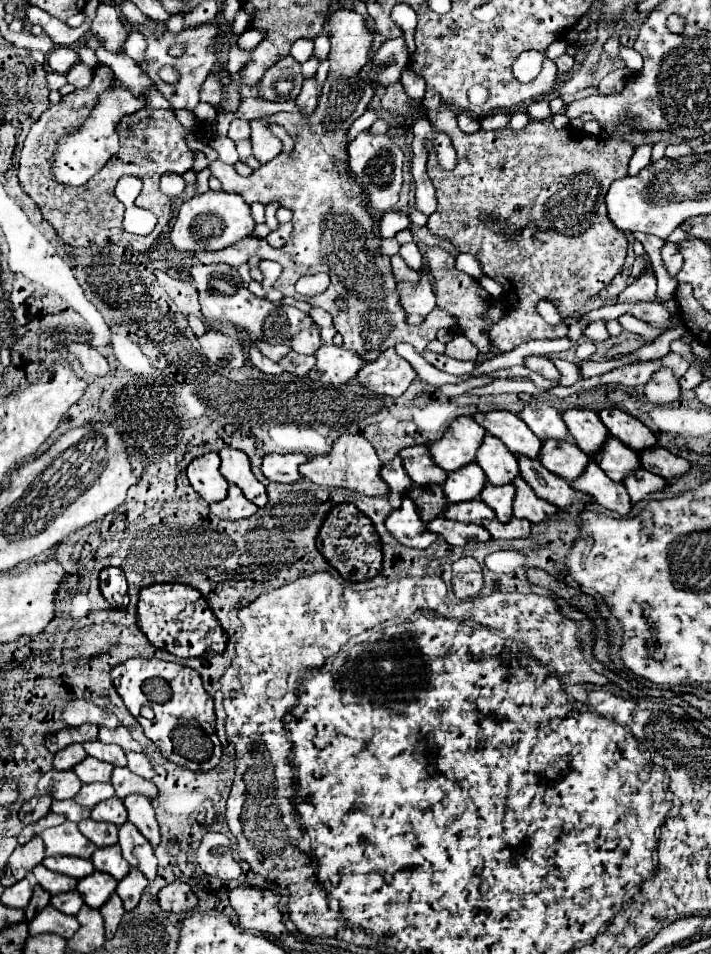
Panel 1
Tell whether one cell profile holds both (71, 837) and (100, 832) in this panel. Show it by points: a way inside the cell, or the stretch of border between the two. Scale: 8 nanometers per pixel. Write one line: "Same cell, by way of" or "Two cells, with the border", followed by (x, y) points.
Two cells, with the border (77, 824), (78, 829), (80, 829), (80, 831), (90, 841), (92, 841), (92, 843), (94, 843), (94, 845), (96, 845), (97, 848)

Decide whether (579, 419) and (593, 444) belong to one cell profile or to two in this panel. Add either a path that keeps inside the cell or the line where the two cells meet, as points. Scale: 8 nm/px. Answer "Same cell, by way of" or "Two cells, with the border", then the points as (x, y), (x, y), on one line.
Same cell, by way of (581, 434)

